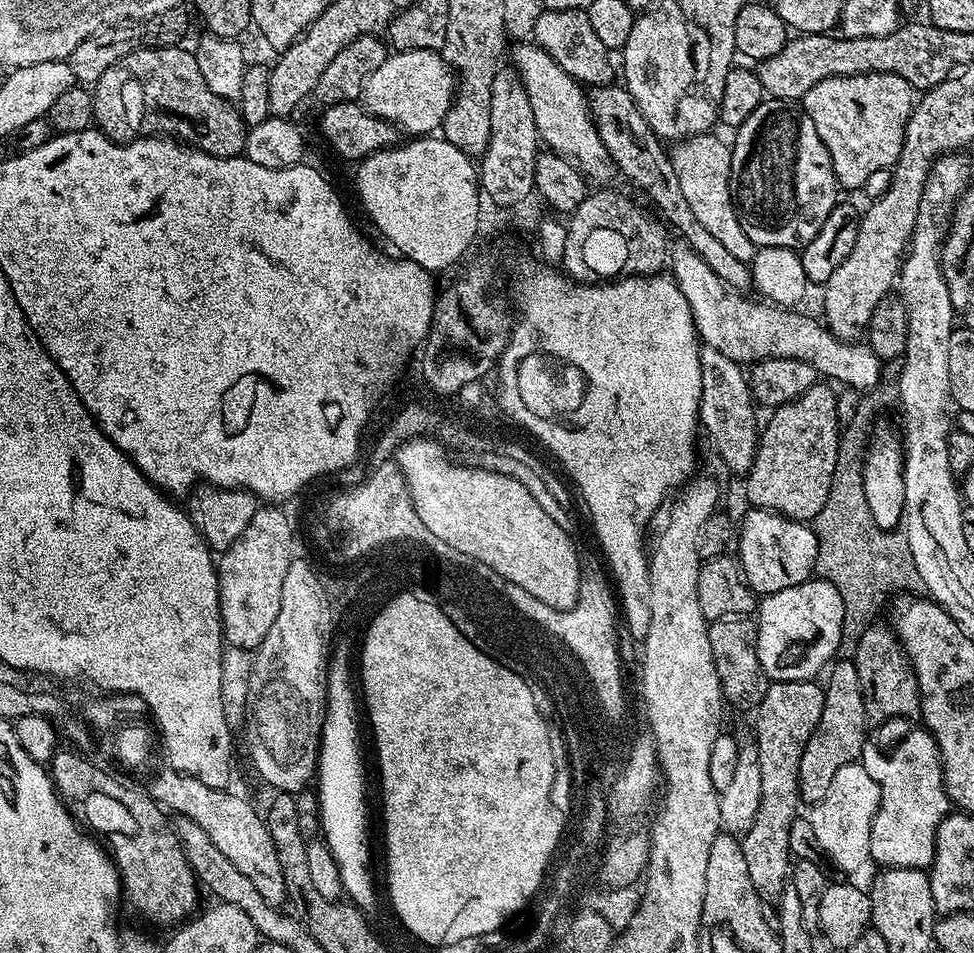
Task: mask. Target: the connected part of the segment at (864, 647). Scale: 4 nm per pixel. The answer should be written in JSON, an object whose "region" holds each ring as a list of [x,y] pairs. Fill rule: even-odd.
{"region":[[[873,622],[862,634],[855,654],[858,686],[862,686],[862,702],[866,702],[869,725],[896,720],[907,712],[915,713],[920,706],[920,687],[908,655],[900,644],[900,637],[887,623]],[[888,627],[888,628],[887,628]]]}

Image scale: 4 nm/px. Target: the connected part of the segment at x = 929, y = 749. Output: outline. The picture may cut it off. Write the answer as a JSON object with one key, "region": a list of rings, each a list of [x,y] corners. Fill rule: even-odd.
{"region":[[[917,726],[896,744],[893,752],[883,752],[872,742],[865,743],[862,763],[866,774],[878,782],[880,805],[874,822],[870,826],[870,860],[881,869],[886,868],[923,868],[931,869],[932,859],[936,856],[936,834],[950,812],[948,791],[944,788],[944,771],[940,765],[940,748],[931,732]]]}

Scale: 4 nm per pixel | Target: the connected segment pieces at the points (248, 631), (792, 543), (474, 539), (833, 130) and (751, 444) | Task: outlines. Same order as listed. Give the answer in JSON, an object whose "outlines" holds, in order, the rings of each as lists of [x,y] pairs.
{"outlines":[[[[257,507],[246,534],[242,534],[242,538],[238,538],[234,546],[230,546],[218,556],[216,577],[220,591],[220,621],[225,641],[234,647],[249,650],[259,648],[266,634],[270,634],[274,618],[278,618],[278,606],[282,606],[282,581],[286,579],[286,570],[294,559],[294,552],[292,552],[292,524],[288,521],[287,514],[280,508],[283,507]]],[[[749,507],[747,511],[744,521],[739,521],[734,548],[744,580],[753,592],[765,597],[806,582],[816,570],[818,538],[815,531],[803,520],[791,520],[766,508]]],[[[417,438],[405,439],[400,448],[400,453],[394,456],[394,463],[400,468],[400,473],[406,478],[408,483],[408,493],[412,499],[414,510],[418,510],[418,518],[422,518],[422,526],[426,526],[426,530],[430,534],[434,534],[434,538],[439,538],[441,542],[446,542],[446,546],[454,546],[454,550],[459,550],[461,554],[470,554],[470,558],[474,558],[478,562],[482,562],[486,566],[490,566],[490,570],[494,570],[498,574],[502,574],[502,578],[512,581],[516,585],[526,590],[528,594],[532,594],[534,598],[544,602],[554,610],[570,611],[575,603],[578,602],[580,576],[582,571],[582,556],[581,553],[576,553],[576,544],[573,537],[566,530],[558,526],[549,514],[538,506],[538,502],[534,500],[533,495],[521,482],[515,481],[514,478],[508,477],[504,473],[492,472],[490,469],[473,468],[463,462],[455,462],[448,460],[449,453],[446,451],[445,445],[436,438]]],[[[889,72],[826,78],[818,86],[810,86],[802,101],[802,111],[818,126],[818,138],[830,154],[836,183],[844,190],[863,189],[870,174],[895,165],[913,107],[912,85]]],[[[705,345],[700,352],[702,394],[699,400],[699,425],[706,430],[727,468],[738,476],[752,468],[759,444],[760,428],[756,426],[754,397],[743,367],[713,347]]]]}

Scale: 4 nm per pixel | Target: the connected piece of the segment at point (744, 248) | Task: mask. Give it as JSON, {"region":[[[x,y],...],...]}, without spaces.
{"region":[[[707,131],[700,136],[677,140],[671,145],[674,174],[678,174],[682,195],[694,218],[698,218],[698,226],[704,227],[723,248],[734,254],[734,258],[750,262],[756,257],[758,249],[750,238],[746,238],[746,230],[742,230],[742,222],[736,213],[736,201],[732,195],[732,149],[729,141],[712,135],[711,131]]]}

